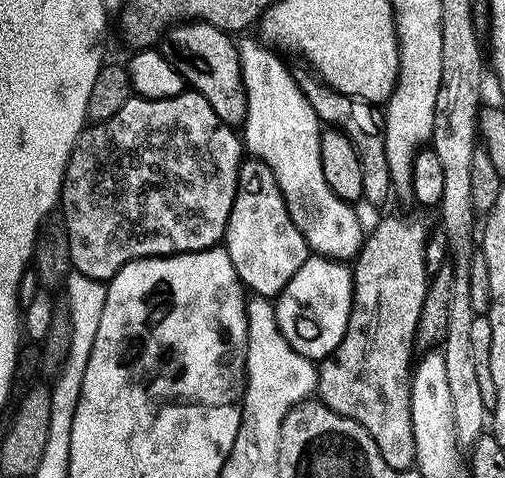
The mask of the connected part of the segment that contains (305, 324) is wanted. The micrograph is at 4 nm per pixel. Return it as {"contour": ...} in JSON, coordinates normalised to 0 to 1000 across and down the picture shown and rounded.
{"contour":[[[616,536],[549,617],[545,646],[556,701],[602,749],[646,749],[679,711],[699,634],[699,569],[681,546]]]}

